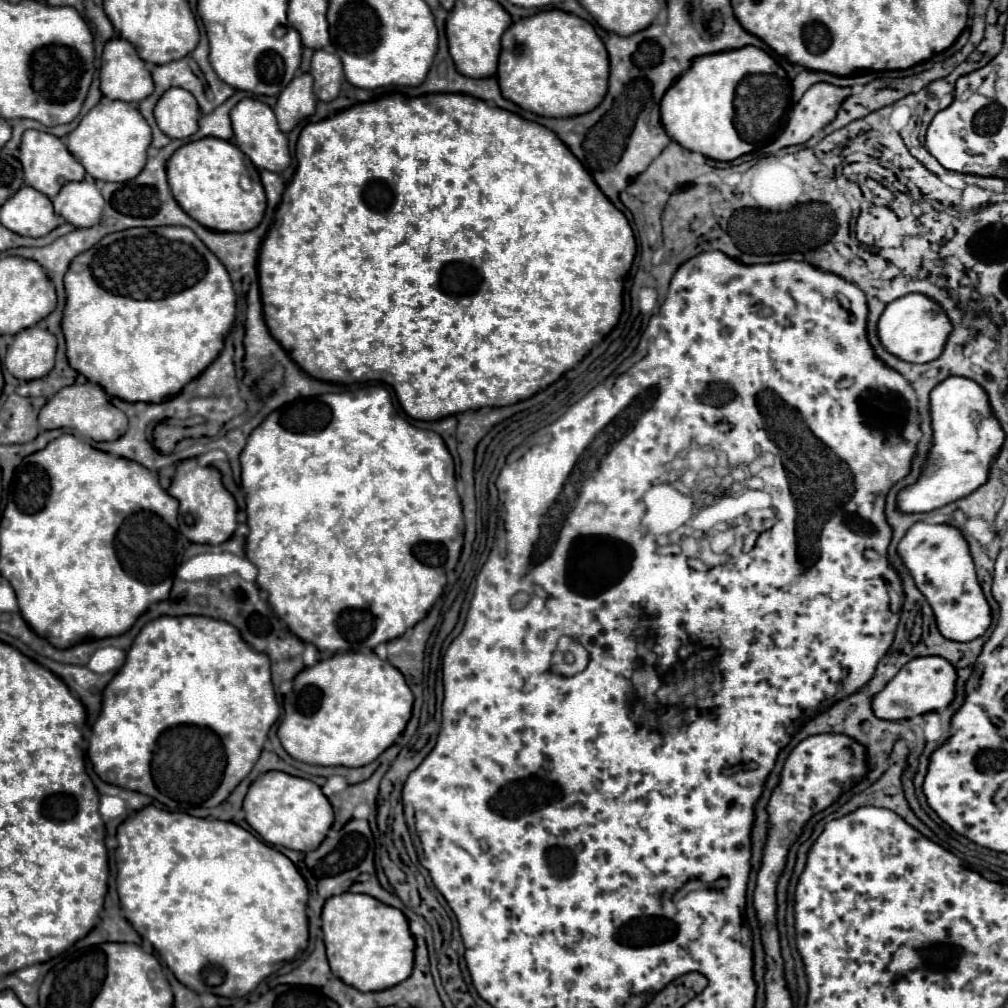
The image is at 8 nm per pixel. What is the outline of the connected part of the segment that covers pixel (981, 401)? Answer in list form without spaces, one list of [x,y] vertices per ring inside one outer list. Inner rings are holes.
[[[948,377],[930,393],[932,447],[918,481],[898,491],[896,509],[902,513],[928,513],[962,499],[988,479],[988,469],[1004,443],[1004,431],[990,411],[986,391],[966,379]]]

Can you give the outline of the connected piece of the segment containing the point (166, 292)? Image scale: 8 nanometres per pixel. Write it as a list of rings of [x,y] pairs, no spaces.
[[[136,227],[110,233],[102,237],[92,249],[80,253],[70,263],[68,273],[64,275],[64,287],[66,287],[66,309],[62,319],[62,333],[66,337],[66,357],[70,367],[82,373],[88,381],[104,387],[104,391],[110,397],[118,397],[128,403],[136,401],[162,403],[164,399],[178,395],[188,381],[196,379],[218,357],[218,353],[224,347],[224,339],[236,319],[236,295],[226,267],[216,259],[216,255],[212,255],[212,251],[208,251],[208,247],[188,227]]]

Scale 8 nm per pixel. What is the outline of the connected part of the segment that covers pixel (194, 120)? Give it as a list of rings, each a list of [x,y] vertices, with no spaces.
[[[182,87],[168,89],[156,103],[154,117],[158,127],[172,139],[184,139],[198,131],[200,107],[190,91]]]

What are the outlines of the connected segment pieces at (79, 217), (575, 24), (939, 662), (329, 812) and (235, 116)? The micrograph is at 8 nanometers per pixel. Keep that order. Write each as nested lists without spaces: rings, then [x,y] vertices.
[[[94,181],[66,183],[52,199],[54,211],[74,227],[94,227],[100,221],[104,197]]]
[[[560,9],[520,19],[502,35],[498,83],[502,95],[542,117],[572,117],[600,105],[608,89],[608,51],[594,27]]]
[[[918,657],[916,663],[908,663],[902,667],[892,681],[886,683],[882,691],[872,697],[874,715],[880,719],[900,721],[916,715],[924,715],[928,711],[946,709],[954,699],[954,685],[956,685],[956,671],[954,667],[942,657]]]
[[[268,771],[250,785],[244,799],[244,813],[248,825],[266,843],[294,851],[314,851],[334,821],[334,809],[316,783],[282,771]]]
[[[246,97],[232,109],[232,127],[234,127],[234,143],[250,157],[250,161],[258,169],[268,169],[274,173],[280,173],[290,163],[290,151],[288,151],[288,139],[278,129],[278,121],[271,107],[257,98]]]

